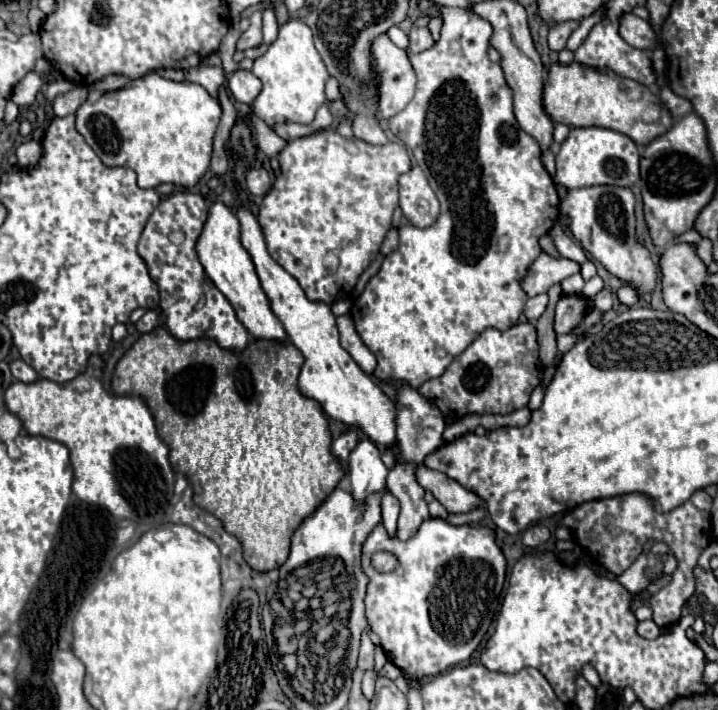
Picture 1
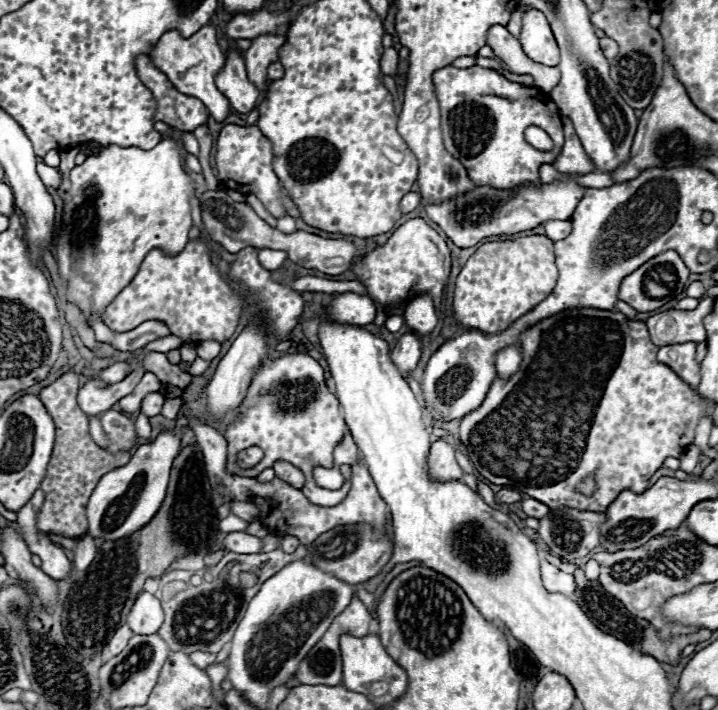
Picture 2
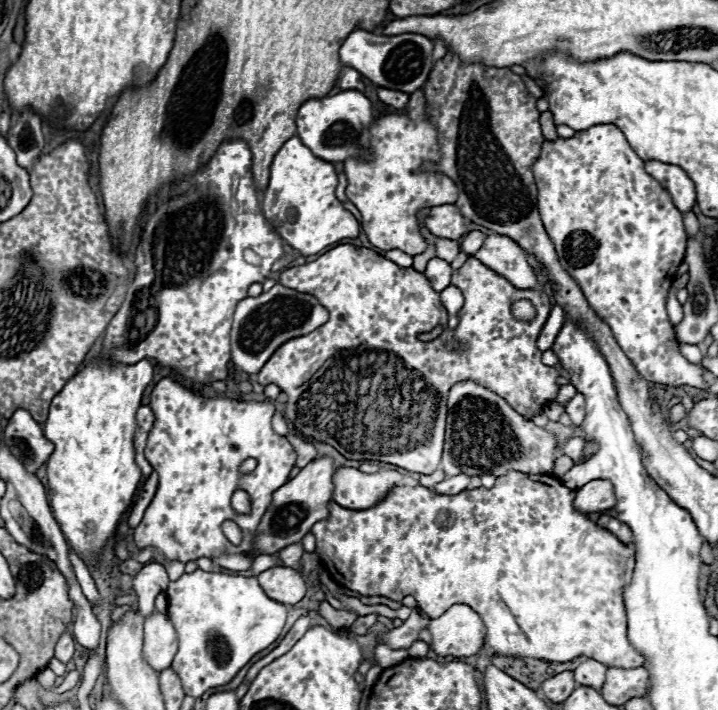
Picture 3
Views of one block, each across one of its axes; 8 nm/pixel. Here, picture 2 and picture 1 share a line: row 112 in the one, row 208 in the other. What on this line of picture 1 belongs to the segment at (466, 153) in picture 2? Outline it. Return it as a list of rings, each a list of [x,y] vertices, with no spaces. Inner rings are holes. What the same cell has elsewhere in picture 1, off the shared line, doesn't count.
[[[440,8],[440,16],[444,20],[442,26],[442,36],[440,40],[430,48],[424,50],[420,54],[410,52],[410,62],[416,70],[418,76],[418,86],[416,86],[416,94],[410,100],[410,104],[398,112],[394,118],[390,118],[390,130],[412,150],[418,166],[424,170],[432,190],[436,192],[438,200],[440,200],[440,216],[436,220],[434,226],[430,228],[416,228],[412,224],[402,224],[400,226],[400,246],[398,250],[394,250],[392,254],[388,254],[382,262],[382,268],[378,270],[376,276],[370,278],[370,282],[366,284],[364,292],[360,294],[360,298],[354,304],[354,326],[358,336],[362,338],[362,342],[372,350],[372,354],[378,360],[378,366],[374,370],[374,376],[380,380],[396,380],[396,382],[404,382],[412,388],[418,388],[420,384],[424,384],[426,380],[438,378],[444,374],[444,368],[448,368],[448,364],[468,346],[472,344],[472,340],[476,340],[476,336],[480,336],[480,332],[484,328],[510,328],[518,322],[524,304],[528,300],[528,296],[524,296],[524,290],[520,288],[520,280],[524,276],[524,272],[528,270],[528,264],[532,264],[532,260],[536,260],[536,256],[542,252],[538,240],[550,232],[550,228],[556,224],[558,216],[560,216],[560,200],[558,200],[558,192],[554,186],[554,180],[550,178],[550,174],[546,172],[546,168],[542,166],[542,150],[538,146],[538,142],[528,136],[516,122],[514,112],[512,112],[512,90],[508,88],[506,80],[504,80],[504,72],[498,64],[488,60],[488,38],[492,36],[492,26],[486,20],[480,20],[480,16],[472,14],[472,10],[462,10],[462,8]],[[506,236],[508,244],[502,250],[500,248],[500,238]]]

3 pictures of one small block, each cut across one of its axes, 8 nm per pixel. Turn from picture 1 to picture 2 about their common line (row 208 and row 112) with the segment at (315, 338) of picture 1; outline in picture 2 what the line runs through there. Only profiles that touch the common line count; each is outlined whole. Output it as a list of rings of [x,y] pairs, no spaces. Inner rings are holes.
[[[236,48],[226,54],[226,64],[216,76],[216,86],[230,100],[236,112],[248,114],[256,108],[260,90],[246,78],[244,60]]]

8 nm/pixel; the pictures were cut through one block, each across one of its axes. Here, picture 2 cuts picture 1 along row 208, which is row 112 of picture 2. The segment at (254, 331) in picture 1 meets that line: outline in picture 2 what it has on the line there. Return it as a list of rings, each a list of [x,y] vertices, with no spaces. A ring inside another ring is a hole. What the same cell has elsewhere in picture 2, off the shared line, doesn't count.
[[[212,26],[200,28],[190,38],[182,38],[180,32],[174,32],[174,30],[166,32],[152,50],[152,62],[156,68],[160,68],[170,78],[170,82],[182,94],[198,98],[206,106],[206,110],[210,112],[212,118],[216,118],[218,122],[226,120],[226,116],[230,114],[230,102],[222,92],[218,92],[218,88],[214,84],[214,78],[220,72],[220,68],[224,66],[226,56],[216,42],[216,32]]]

